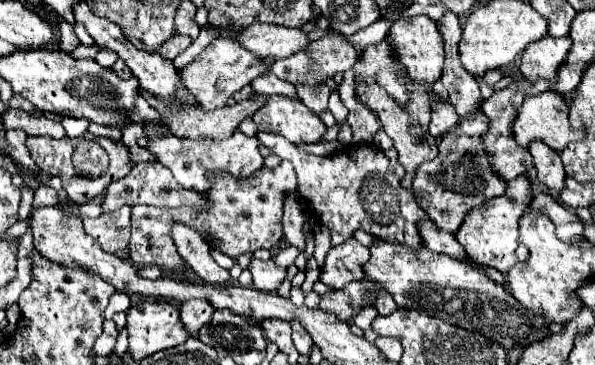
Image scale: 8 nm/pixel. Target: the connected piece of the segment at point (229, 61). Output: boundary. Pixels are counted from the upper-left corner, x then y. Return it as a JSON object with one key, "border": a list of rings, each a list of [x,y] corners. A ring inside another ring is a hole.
{"border":[[[216,38],[216,40],[210,42],[210,46],[204,48],[202,54],[198,54],[188,66],[184,66],[180,70],[180,80],[184,82],[186,90],[194,98],[192,106],[196,106],[200,110],[216,110],[216,108],[226,106],[226,100],[236,90],[250,84],[272,62],[274,62],[274,58],[258,58],[256,54],[250,54],[248,50],[242,50],[242,46],[238,46],[238,42]]]}

